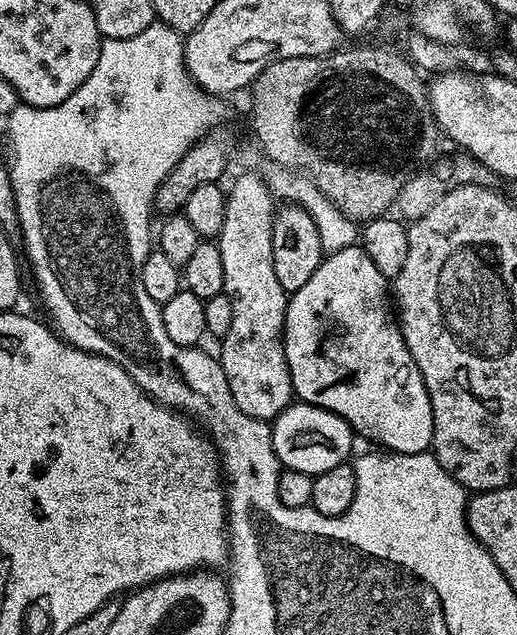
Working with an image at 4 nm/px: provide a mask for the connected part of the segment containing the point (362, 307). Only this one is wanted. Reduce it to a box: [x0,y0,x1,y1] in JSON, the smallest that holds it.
[283,244,433,453]

